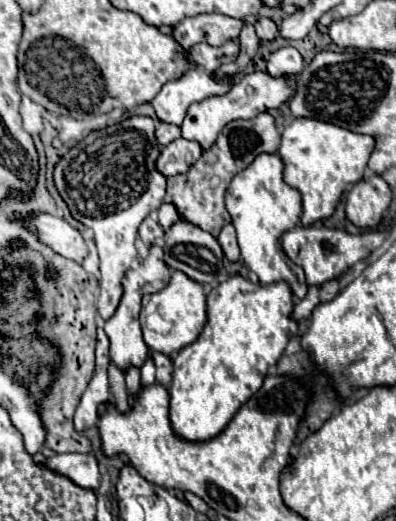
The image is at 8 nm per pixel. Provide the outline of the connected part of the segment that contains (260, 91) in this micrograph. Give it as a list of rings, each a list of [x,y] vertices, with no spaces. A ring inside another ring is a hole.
[[[252,72],[246,74],[240,82],[232,84],[230,90],[224,96],[210,96],[204,98],[202,102],[190,104],[184,122],[180,124],[182,130],[182,138],[186,140],[194,140],[200,144],[202,152],[210,150],[212,144],[216,142],[218,132],[232,120],[240,120],[240,118],[254,118],[260,112],[268,112],[272,108],[278,108],[280,104],[284,104],[292,94],[294,94],[294,76],[288,78],[270,78],[266,72]]]

